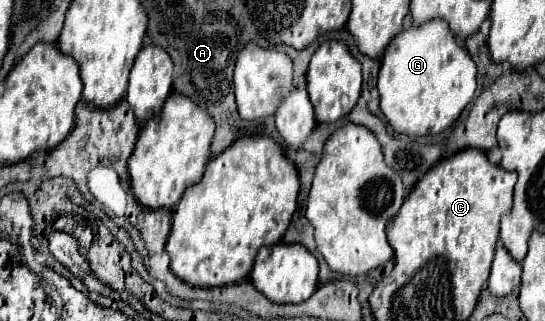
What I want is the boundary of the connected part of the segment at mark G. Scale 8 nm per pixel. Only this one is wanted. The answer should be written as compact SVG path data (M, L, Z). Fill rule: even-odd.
M434 18L424 26L402 30L386 46L378 90L380 108L396 132L410 136L440 134L458 120L472 100L476 90L476 64L468 50L458 46L448 24Z

